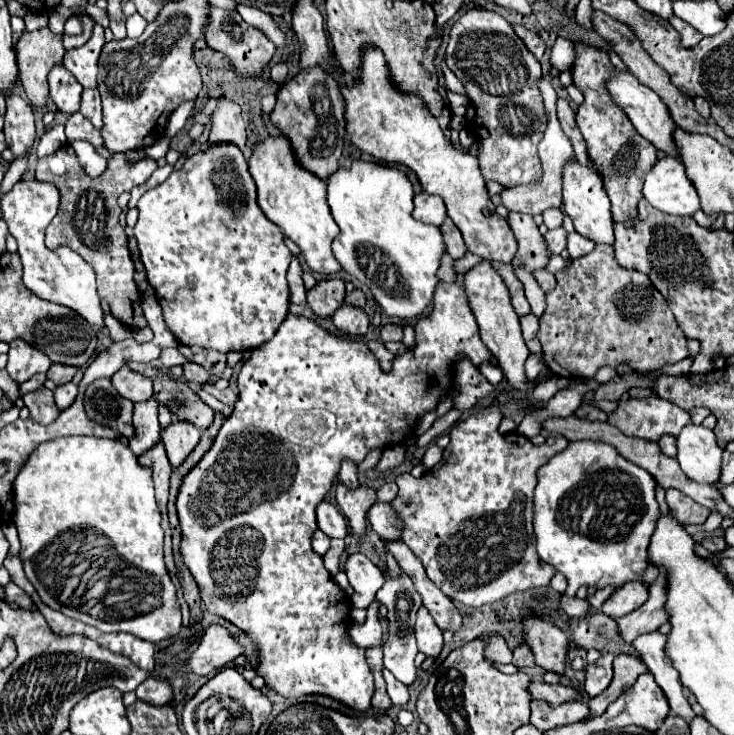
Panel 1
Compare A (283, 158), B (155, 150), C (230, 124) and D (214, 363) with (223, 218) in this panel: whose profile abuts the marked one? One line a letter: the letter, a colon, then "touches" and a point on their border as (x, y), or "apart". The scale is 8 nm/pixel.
A: touches (257, 201)
B: apart
C: touches (229, 143)
D: touches (215, 350)

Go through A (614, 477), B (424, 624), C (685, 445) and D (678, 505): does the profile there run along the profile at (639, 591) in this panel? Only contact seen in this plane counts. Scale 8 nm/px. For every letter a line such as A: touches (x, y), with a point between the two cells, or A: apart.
A: touches (626, 583)
B: apart
C: apart
D: apart

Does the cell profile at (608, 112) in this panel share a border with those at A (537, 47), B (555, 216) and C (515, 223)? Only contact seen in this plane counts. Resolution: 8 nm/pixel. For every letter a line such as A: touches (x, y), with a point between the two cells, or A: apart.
A: apart
B: apart
C: apart

